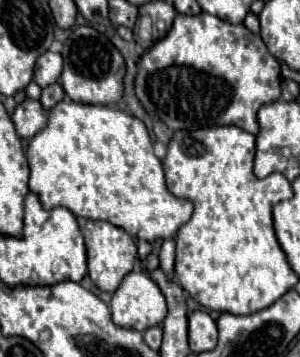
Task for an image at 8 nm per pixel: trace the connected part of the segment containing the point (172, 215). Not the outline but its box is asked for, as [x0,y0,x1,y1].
[26,98,192,242]

